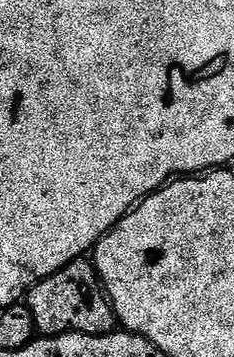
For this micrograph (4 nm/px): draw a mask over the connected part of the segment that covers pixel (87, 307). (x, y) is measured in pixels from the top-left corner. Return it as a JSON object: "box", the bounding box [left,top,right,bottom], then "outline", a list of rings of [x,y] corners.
{"box":[24,259,116,337],"outline":[[[90,259],[68,263],[60,271],[48,275],[48,279],[37,281],[25,294],[24,303],[32,311],[35,330],[44,337],[59,337],[65,333],[83,333],[99,337],[105,333],[115,332],[116,329],[116,318],[110,297],[98,277],[98,272],[94,270],[93,260]]]}

